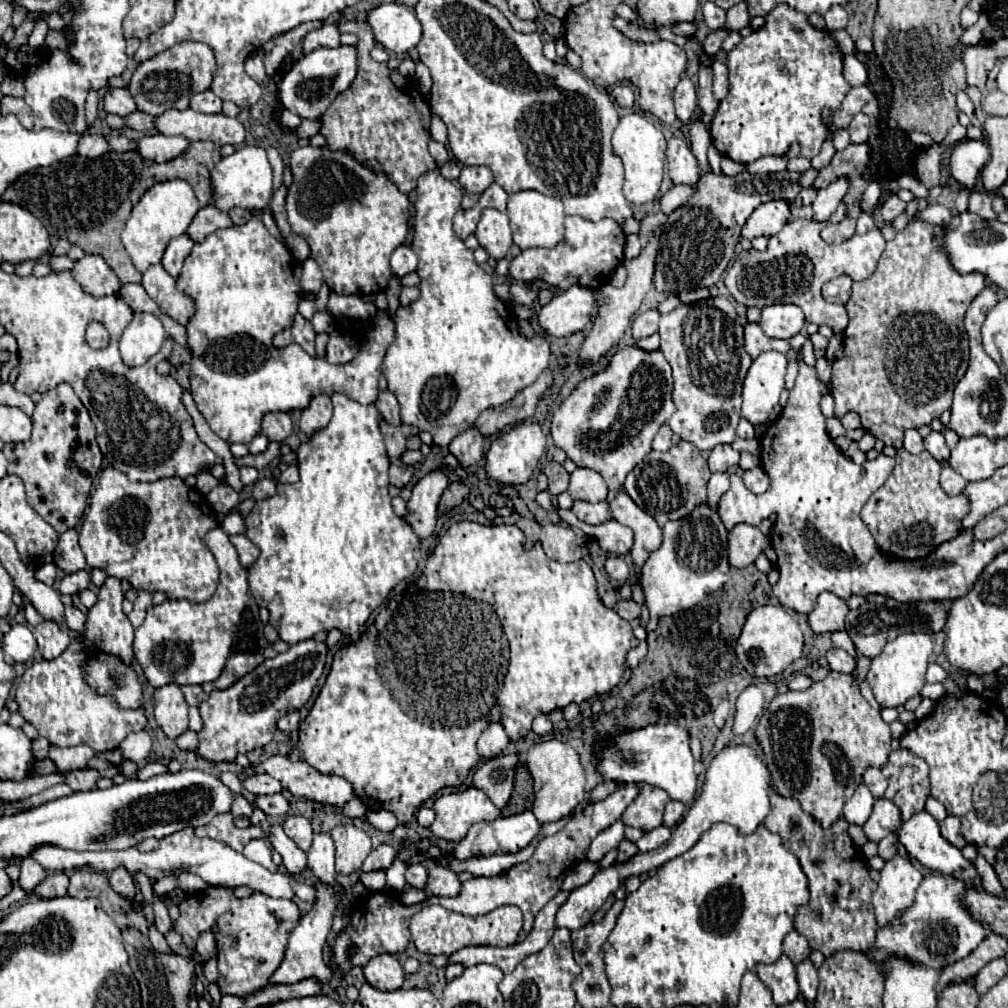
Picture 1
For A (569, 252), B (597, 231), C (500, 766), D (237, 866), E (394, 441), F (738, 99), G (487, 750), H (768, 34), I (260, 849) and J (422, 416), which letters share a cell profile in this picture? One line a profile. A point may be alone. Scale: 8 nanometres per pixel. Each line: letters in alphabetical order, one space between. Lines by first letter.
A B
C
D
E
F H
G
I
J

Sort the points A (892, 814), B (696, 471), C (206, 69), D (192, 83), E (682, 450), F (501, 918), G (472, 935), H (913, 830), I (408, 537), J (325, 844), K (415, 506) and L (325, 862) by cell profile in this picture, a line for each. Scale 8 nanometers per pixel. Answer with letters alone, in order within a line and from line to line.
A
B E
C D
F G
H
I
J L
K

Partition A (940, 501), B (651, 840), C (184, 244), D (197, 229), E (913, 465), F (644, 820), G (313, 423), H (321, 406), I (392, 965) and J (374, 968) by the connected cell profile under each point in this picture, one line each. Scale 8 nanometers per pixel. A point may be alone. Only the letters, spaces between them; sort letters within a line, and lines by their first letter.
A E
B
C
D
F
G H
I J

